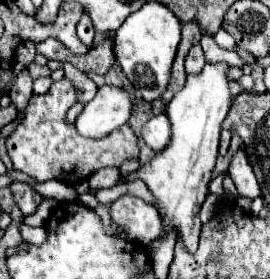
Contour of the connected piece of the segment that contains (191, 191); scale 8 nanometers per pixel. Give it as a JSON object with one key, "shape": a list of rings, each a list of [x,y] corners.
{"shape":[[[206,64],[204,70],[198,76],[188,76],[186,86],[172,98],[172,102],[168,104],[168,118],[170,118],[170,126],[172,126],[172,142],[168,142],[168,146],[164,150],[160,150],[150,162],[146,162],[144,166],[140,166],[140,170],[130,173],[124,179],[124,183],[142,178],[148,186],[148,190],[154,196],[156,208],[160,212],[162,218],[162,234],[158,236],[158,240],[170,230],[174,232],[182,244],[186,246],[188,252],[194,252],[198,248],[198,240],[200,240],[200,206],[206,200],[208,194],[208,184],[212,180],[212,170],[218,158],[218,138],[220,138],[220,124],[226,118],[228,110],[230,110],[230,80],[226,78],[226,70],[228,64]]]}

